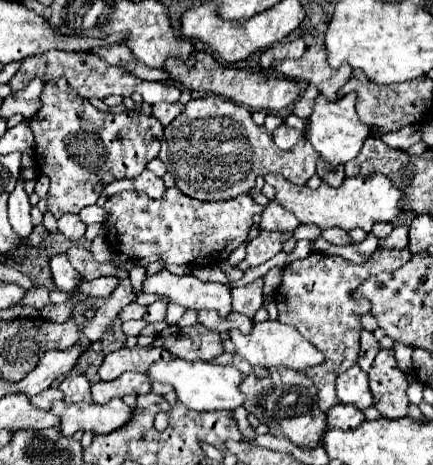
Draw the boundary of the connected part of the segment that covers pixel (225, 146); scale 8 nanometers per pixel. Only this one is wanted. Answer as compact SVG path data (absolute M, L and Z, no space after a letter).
M214 95L188 101L186 109L164 127L158 157L176 179L176 187L184 195L200 201L226 201L248 193L254 187L256 177L268 173L280 173L294 185L306 185L306 181L316 173L318 161L308 139L302 137L292 151L280 151L266 127L252 121L246 107Z

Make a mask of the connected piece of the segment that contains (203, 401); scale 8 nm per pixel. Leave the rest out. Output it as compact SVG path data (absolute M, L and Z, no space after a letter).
M170 359L170 361L156 361L150 369L148 375L152 381L160 383L170 383L176 389L178 399L194 411L220 411L220 409L236 409L244 405L244 395L240 393L240 383L242 383L242 373L232 367L232 365L214 365L208 361L186 361L186 359Z

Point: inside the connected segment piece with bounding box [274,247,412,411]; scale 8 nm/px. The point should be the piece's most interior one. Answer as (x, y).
(315, 296)

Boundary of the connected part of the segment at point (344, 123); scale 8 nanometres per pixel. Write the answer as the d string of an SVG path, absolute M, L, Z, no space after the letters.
M348 93L346 97L334 101L334 103L324 99L324 95L320 95L316 99L314 113L310 115L308 139L310 139L312 147L320 153L320 157L324 157L332 167L352 161L360 153L364 139L368 135L370 135L370 127L360 123L360 119L356 115L356 93Z

